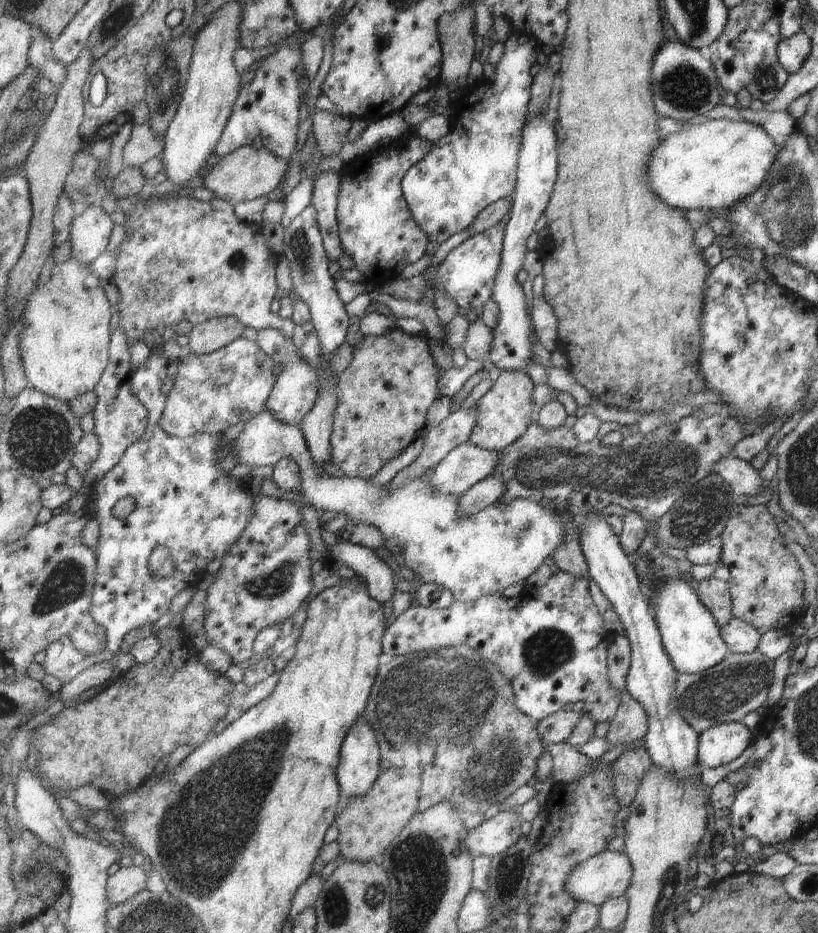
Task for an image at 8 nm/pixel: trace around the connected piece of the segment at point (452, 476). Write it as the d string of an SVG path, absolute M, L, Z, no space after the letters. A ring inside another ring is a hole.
M469 442L458 446L452 450L435 468L430 476L429 484L433 486L435 492L443 492L443 494L452 494L453 496L461 496L475 484L481 482L487 477L491 477L497 464L501 462L500 451L492 451L475 446Z

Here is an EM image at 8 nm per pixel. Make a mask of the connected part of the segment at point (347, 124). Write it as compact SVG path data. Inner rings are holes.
M323 109L312 114L312 132L318 142L318 148L325 158L339 156L341 148L348 142L352 120Z

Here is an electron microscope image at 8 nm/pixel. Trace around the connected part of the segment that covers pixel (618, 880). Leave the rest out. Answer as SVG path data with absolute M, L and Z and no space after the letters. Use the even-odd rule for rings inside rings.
M603 851L595 854L595 857L579 864L567 878L567 892L580 903L602 906L612 898L625 897L633 880L634 866L631 866L630 858L625 852Z

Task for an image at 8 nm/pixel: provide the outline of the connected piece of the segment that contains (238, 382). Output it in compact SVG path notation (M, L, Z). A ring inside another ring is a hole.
M238 338L222 349L207 354L195 354L192 351L180 356L179 374L175 386L169 394L167 406L161 418L161 428L174 437L187 438L197 434L222 435L231 426L248 423L267 408L272 390L278 380L273 374L274 358L259 346L256 340Z

